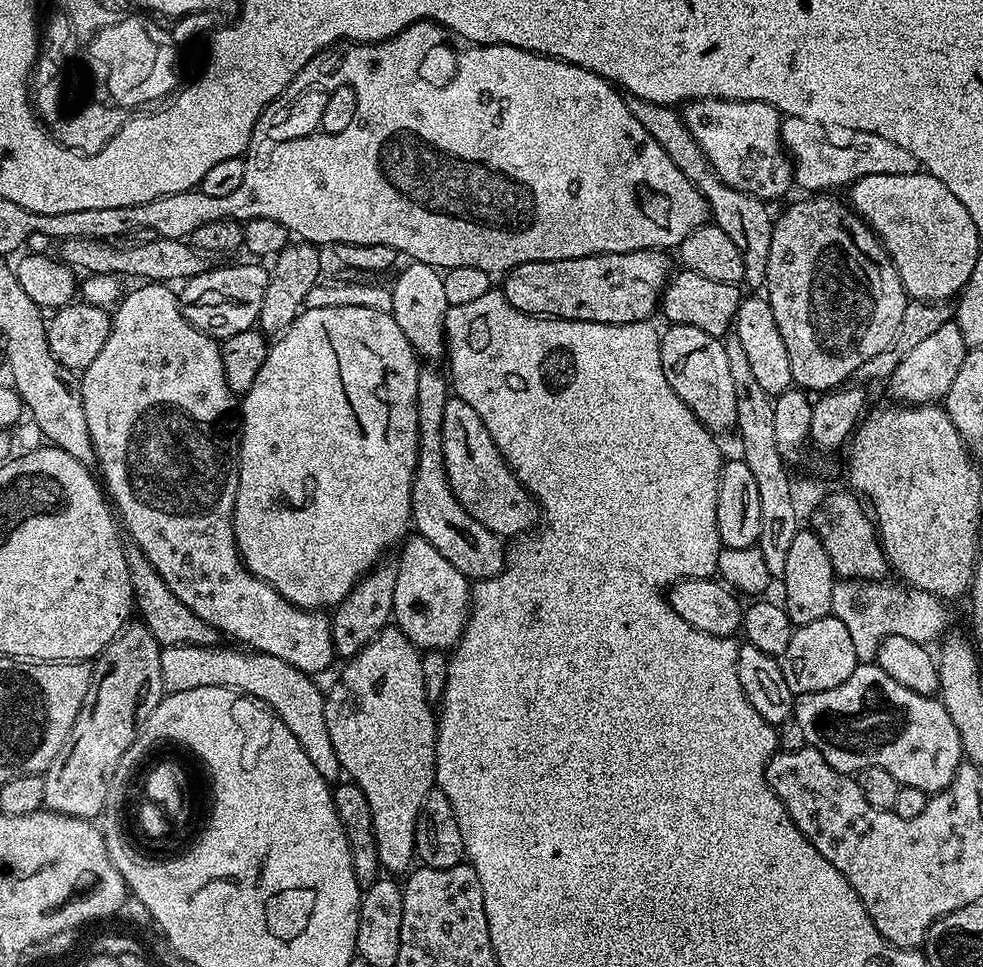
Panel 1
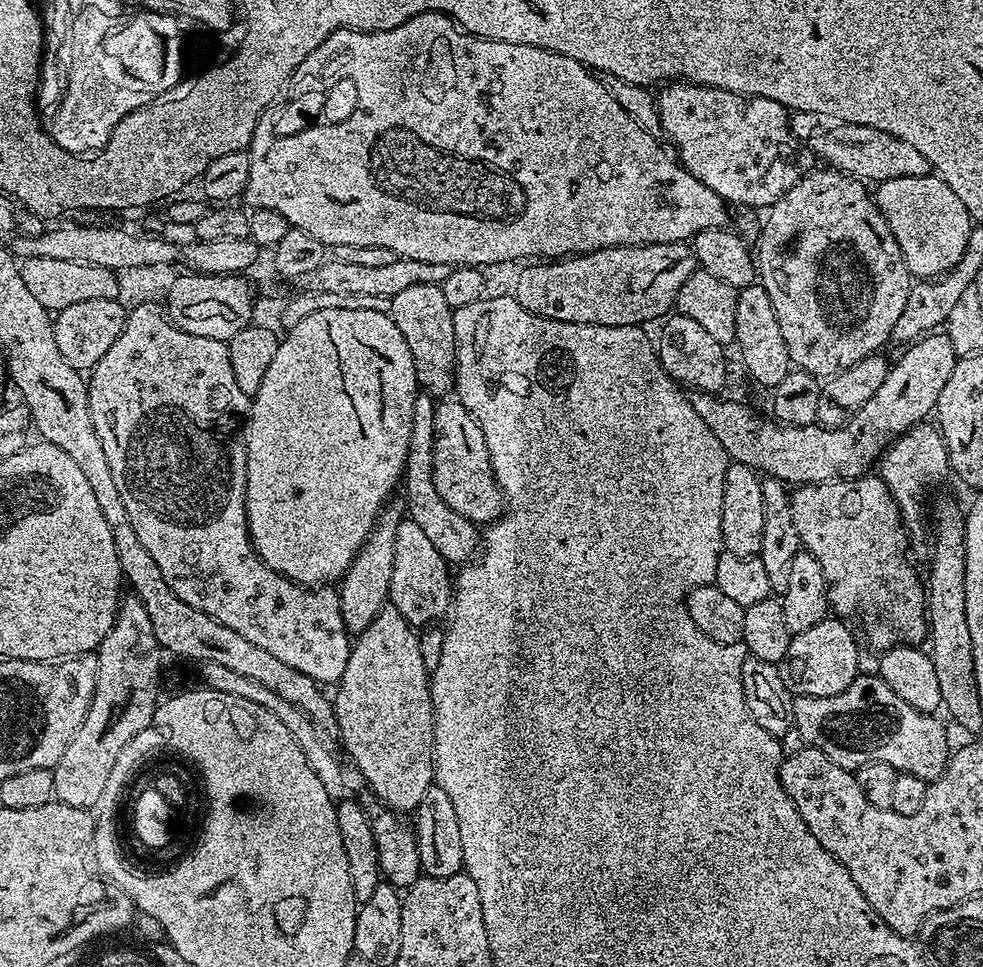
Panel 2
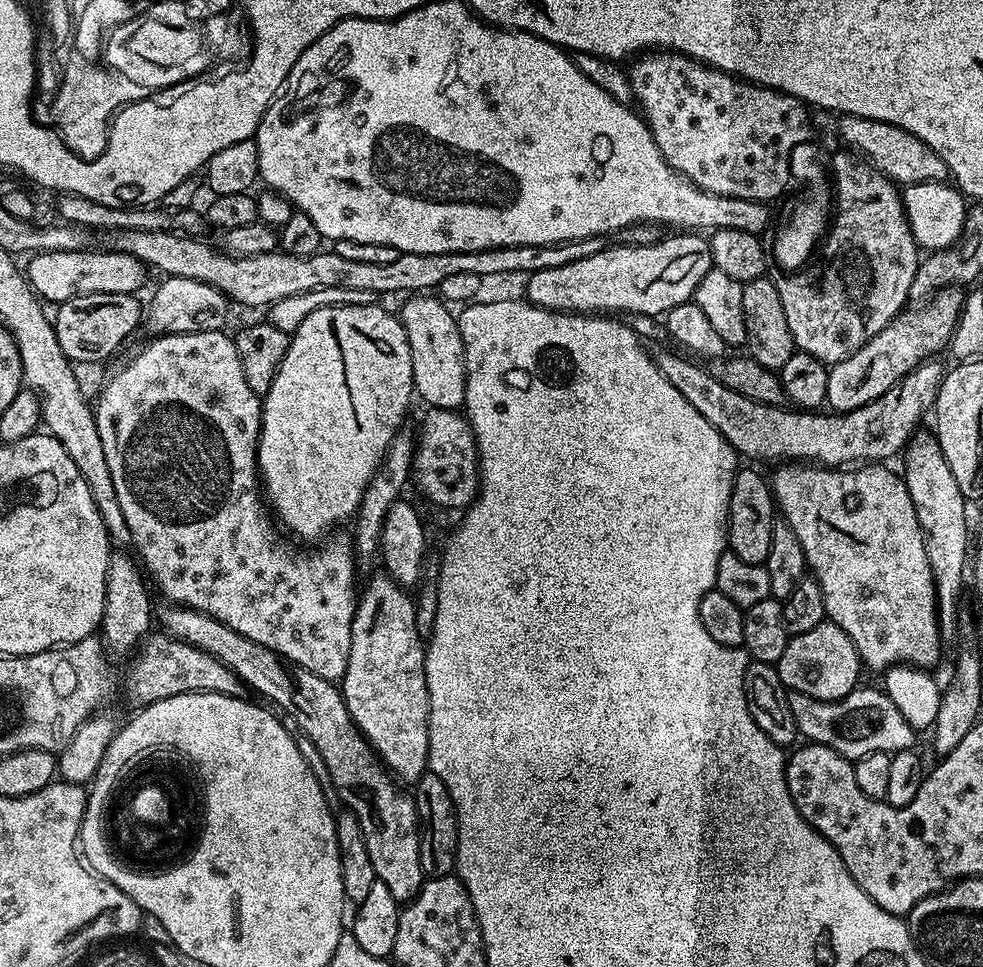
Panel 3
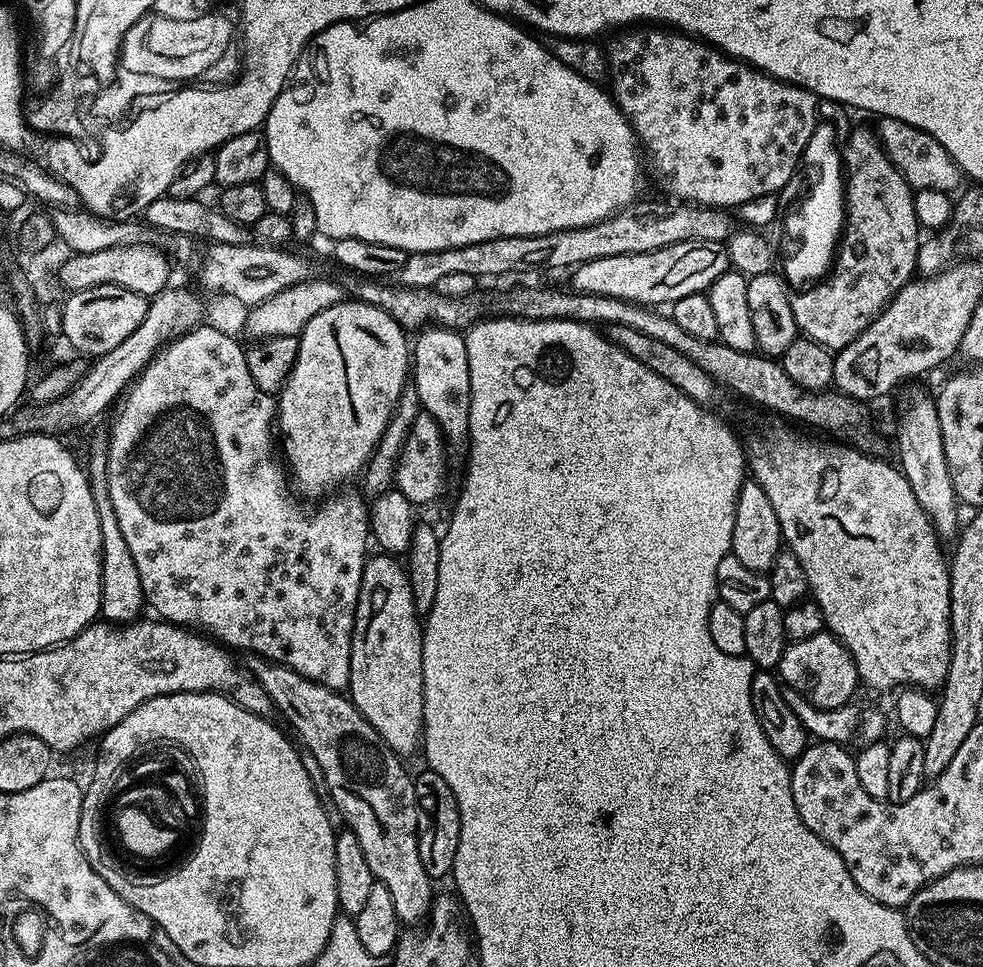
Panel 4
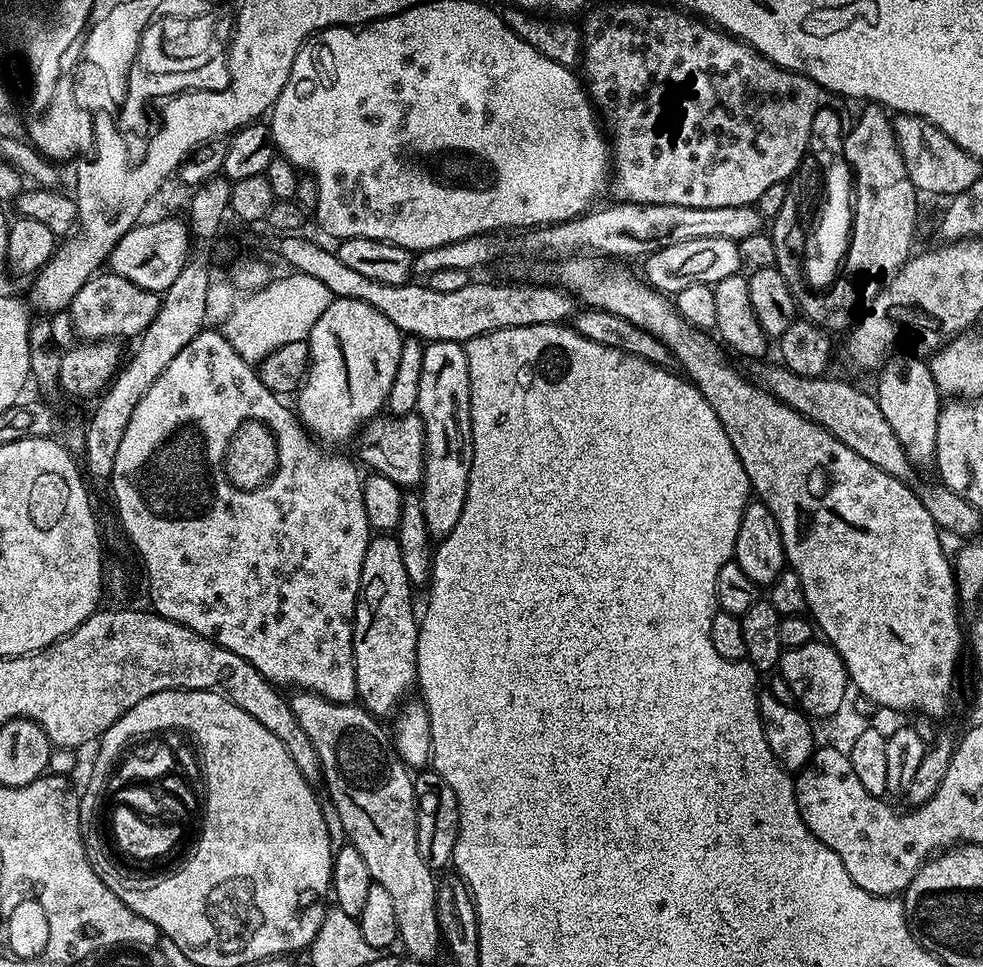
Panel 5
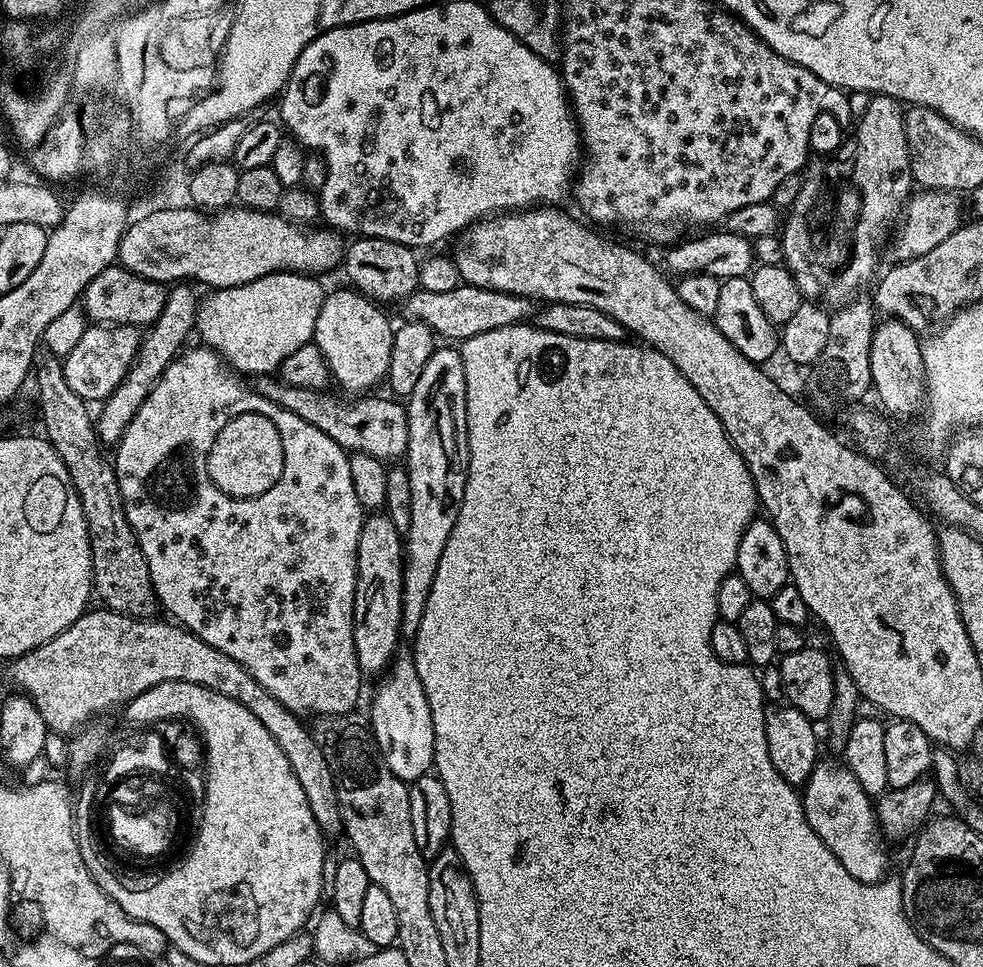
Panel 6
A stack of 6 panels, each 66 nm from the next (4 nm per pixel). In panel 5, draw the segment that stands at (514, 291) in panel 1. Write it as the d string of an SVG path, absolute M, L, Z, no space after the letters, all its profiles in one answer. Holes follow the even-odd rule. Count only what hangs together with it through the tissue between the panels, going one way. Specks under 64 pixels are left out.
M694 238L690 242L678 242L651 252L643 264L643 279L651 288L665 294L675 294L695 283L715 286L722 278L737 275L742 268L739 243L730 238Z

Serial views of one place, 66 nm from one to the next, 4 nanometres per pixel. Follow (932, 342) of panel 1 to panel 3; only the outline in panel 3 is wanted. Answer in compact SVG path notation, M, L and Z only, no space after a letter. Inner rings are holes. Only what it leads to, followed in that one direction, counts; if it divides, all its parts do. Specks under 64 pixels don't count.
M671 351L655 353L658 370L662 370L666 382L670 382L670 386L674 386L674 390L678 390L678 394L682 394L682 398L686 398L686 402L690 402L690 406L694 406L694 410L698 410L698 414L702 414L702 418L706 418L726 442L730 442L737 454L749 456L752 460L811 462L816 466L888 462L895 452L896 455L903 453L912 435L921 427L920 419L933 411L946 371L939 359L923 360L917 368L910 370L910 374L890 386L886 394L874 398L874 402L852 412L829 414L824 410L793 410L788 406L751 400L723 385L707 367L700 365L703 363Z

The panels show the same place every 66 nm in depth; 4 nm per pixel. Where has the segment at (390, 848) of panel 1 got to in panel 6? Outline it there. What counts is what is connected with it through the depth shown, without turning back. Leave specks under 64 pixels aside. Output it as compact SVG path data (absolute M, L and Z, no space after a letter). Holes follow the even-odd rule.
M368 514L358 534L356 593L352 611L354 650L361 673L381 673L395 655L402 622L402 582L404 581L404 541L402 533L386 514Z

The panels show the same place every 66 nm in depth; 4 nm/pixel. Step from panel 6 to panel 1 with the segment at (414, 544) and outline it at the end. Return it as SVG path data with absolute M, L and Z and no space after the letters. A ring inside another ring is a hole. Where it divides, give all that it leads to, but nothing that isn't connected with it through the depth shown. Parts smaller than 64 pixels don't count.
M415 262L405 263L405 268L401 267L395 273L396 281L390 284L392 294L392 310L391 314L394 322L398 322L398 326L402 326L402 334L406 334L406 338L410 342L410 346L416 351L417 357L426 359L428 362L436 362L432 360L443 361L446 356L446 341L444 339L444 319L448 313L450 305L446 302L446 294L442 287L444 281L443 275L437 269L431 268L429 264L418 264Z

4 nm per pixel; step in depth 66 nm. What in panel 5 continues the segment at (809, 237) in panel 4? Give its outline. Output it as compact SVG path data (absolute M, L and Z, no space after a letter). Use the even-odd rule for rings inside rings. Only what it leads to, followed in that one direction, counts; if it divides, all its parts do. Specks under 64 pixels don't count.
M828 106L815 112L808 139L809 153L816 157L824 171L820 214L814 228L814 256L803 261L802 276L814 290L826 290L835 283L848 253L852 236L854 177L844 154L844 129L839 114Z

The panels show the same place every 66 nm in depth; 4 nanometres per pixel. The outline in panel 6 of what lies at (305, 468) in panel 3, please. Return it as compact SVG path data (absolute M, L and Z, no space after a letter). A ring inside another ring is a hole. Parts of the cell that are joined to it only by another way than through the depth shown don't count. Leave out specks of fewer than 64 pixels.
M356 290L348 292L329 291L324 298L324 305L318 314L316 323L316 335L314 342L322 350L322 354L328 363L328 370L333 381L336 380L345 388L348 394L364 394L376 383L383 381L388 375L390 366L390 350L392 349L392 333L394 324L384 317L383 307L377 306L369 297Z

